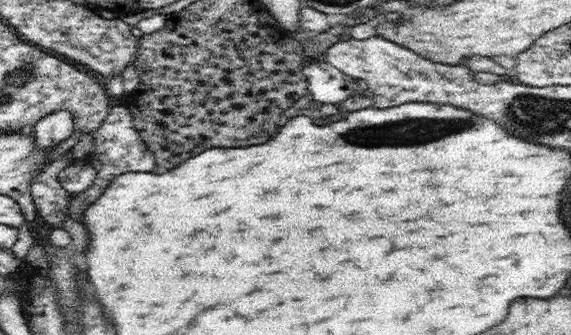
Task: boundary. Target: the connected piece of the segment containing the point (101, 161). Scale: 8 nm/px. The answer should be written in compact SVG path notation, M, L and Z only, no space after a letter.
M125 104L111 108L103 124L91 134L95 139L95 150L90 154L88 161L95 164L97 174L93 184L87 190L72 195L68 210L68 216L79 222L82 222L87 207L96 202L116 176L125 174L125 172L151 172L158 168L152 150L145 144L139 131L134 127L133 117Z

